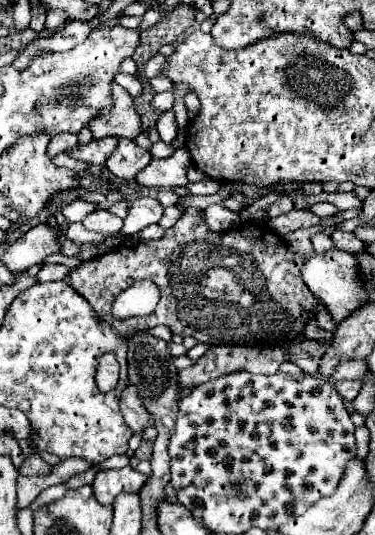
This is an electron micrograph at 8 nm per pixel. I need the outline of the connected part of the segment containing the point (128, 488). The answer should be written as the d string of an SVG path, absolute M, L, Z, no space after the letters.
M126 466L120 470L102 470L94 478L94 496L102 504L112 504L120 492L140 492L146 476Z

